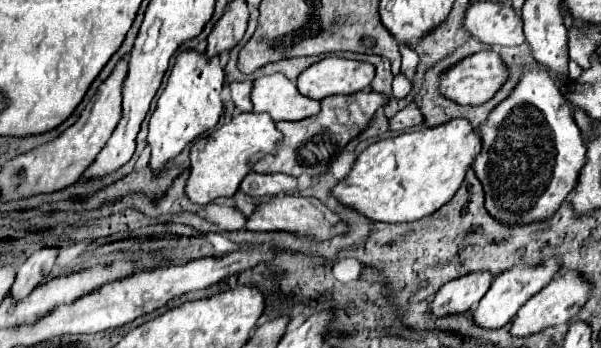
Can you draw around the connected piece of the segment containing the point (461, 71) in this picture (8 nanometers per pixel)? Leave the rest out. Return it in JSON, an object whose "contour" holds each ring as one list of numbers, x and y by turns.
{"contour":[[483,50,477,54,471,54,463,60,459,60,457,64,453,64,451,68,447,68,445,72,441,72,439,78,439,92,459,104,483,104,489,98,493,98,493,94,501,88,501,84,507,80,507,70,503,60,499,58,499,54,495,50]]}

